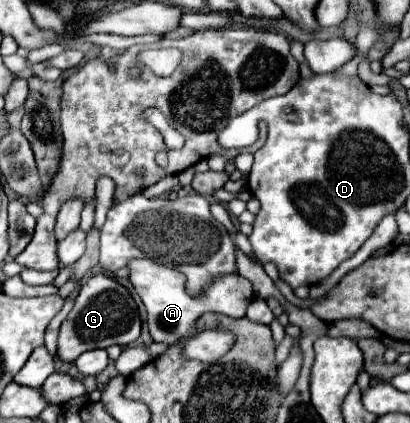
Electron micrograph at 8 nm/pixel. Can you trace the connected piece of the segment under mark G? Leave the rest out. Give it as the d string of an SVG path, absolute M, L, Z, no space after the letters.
M98 273L88 277L80 285L78 297L74 301L74 309L68 313L68 317L64 319L60 327L58 357L64 363L72 363L84 351L106 349L110 345L126 347L134 343L138 335L140 335L140 315L130 291L124 285L120 285L116 279L104 273Z

